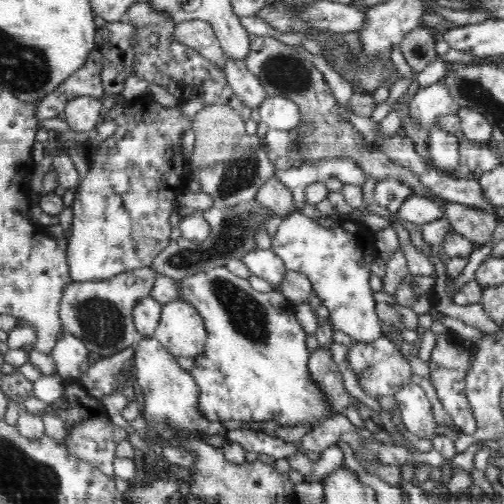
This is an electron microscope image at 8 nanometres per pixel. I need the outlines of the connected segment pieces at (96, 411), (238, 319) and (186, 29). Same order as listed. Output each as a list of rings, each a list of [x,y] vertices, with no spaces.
[[[67,379],[63,382],[62,398],[54,404],[47,406],[41,414],[55,414],[64,421],[67,430],[68,450],[80,458],[93,464],[109,477],[114,476],[113,460],[115,459],[116,446],[122,440],[128,439],[128,432],[114,425],[106,413],[106,409],[98,398],[89,394],[78,380]]]
[[[220,266],[217,268],[210,268],[209,270],[199,271],[194,275],[188,276],[188,278],[182,278],[180,280],[180,294],[178,299],[194,306],[194,309],[200,313],[200,316],[204,319],[206,325],[206,332],[208,338],[206,338],[206,344],[204,350],[195,357],[196,368],[189,370],[192,378],[196,381],[199,388],[198,409],[201,414],[204,414],[208,420],[218,421],[226,423],[231,421],[235,426],[241,422],[262,422],[263,420],[272,420],[278,426],[296,426],[296,424],[306,424],[306,426],[318,426],[322,424],[324,420],[332,418],[334,413],[331,412],[331,405],[327,402],[327,397],[324,395],[324,391],[318,387],[318,383],[314,379],[310,379],[308,374],[308,364],[310,354],[308,353],[308,346],[306,345],[306,331],[297,319],[292,302],[290,302],[282,293],[277,289],[272,289],[268,292],[260,292],[250,284],[249,279],[241,278],[236,274],[233,274],[225,268]]]
[[[200,19],[179,22],[174,28],[176,41],[200,52],[205,59],[225,70],[225,52],[210,22]]]

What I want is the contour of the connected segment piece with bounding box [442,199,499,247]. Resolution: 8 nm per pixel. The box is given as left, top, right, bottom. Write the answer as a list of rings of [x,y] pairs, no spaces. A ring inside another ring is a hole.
[[[442,200],[445,202],[444,219],[449,221],[452,230],[471,240],[475,247],[492,240],[492,234],[499,223],[496,215]]]

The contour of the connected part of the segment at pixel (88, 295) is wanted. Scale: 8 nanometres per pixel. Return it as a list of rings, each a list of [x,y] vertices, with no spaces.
[[[143,267],[103,281],[71,283],[64,289],[59,310],[65,332],[81,338],[94,359],[118,354],[140,340],[133,323],[134,305],[151,294],[154,281],[154,270],[151,267]]]

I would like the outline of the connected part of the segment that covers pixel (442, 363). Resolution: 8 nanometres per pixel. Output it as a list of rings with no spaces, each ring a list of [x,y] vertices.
[[[451,329],[439,334],[436,339],[437,343],[429,359],[430,382],[436,389],[444,410],[451,416],[452,424],[456,426],[457,432],[472,434],[476,430],[476,419],[466,397],[464,378],[466,378],[466,372],[470,370],[470,366],[474,364],[474,355],[471,352],[473,342]]]

